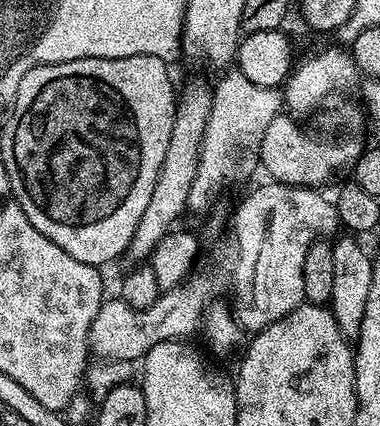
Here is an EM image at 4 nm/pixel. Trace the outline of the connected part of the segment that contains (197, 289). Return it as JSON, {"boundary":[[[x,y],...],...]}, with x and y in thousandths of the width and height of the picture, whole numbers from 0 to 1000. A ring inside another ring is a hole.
{"boundary":[[[505,646],[500,655],[421,690],[413,709],[389,723],[345,723],[318,700],[274,702],[255,728],[245,756],[229,777],[229,805],[237,824],[250,826],[263,847],[339,845],[374,847],[376,833],[413,803],[437,798],[482,798],[526,777],[534,758],[534,735],[545,716],[568,702],[566,667],[545,648]]]}

